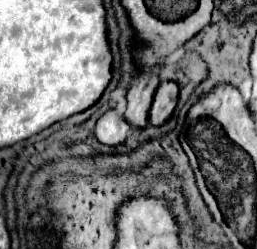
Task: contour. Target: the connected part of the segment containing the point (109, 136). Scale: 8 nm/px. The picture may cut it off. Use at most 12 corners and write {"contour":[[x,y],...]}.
{"contour":[[108,110],[96,124],[96,138],[106,146],[126,142],[130,124]]}

